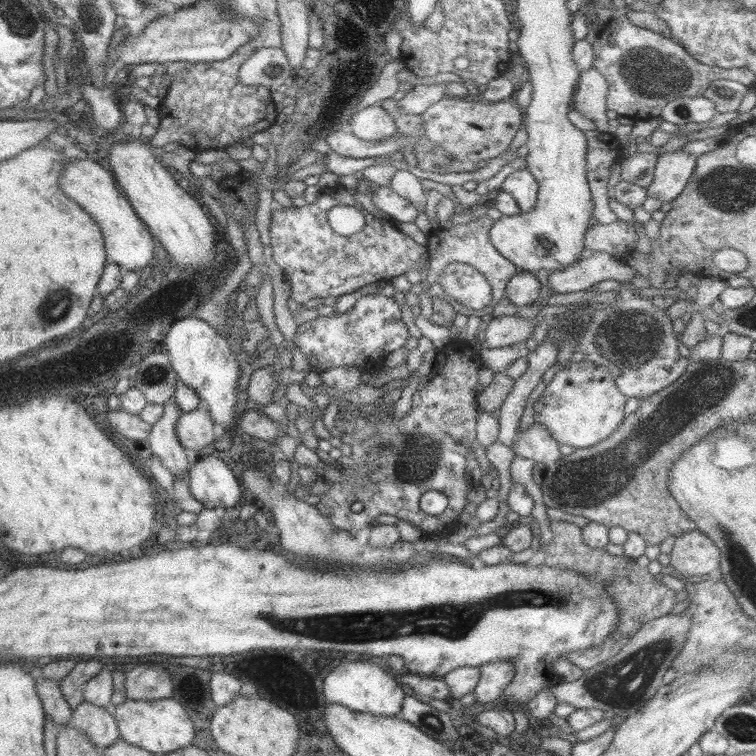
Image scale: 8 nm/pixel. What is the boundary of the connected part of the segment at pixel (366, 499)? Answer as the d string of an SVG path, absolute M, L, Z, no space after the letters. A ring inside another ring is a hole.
M459 338L451 339L448 344L441 349L437 349L435 360L436 368L428 376L428 382L423 388L417 389L413 394L413 403L404 417L394 419L390 417L391 409L386 412L378 411L378 402L382 402L382 397L368 406L355 405L358 412L352 415L352 411L340 409L336 415L334 427L342 430L344 434L352 434L356 428L364 425L374 426L376 433L364 441L354 442L351 445L352 453L350 459L353 464L349 466L347 472L343 472L344 481L330 482L330 487L322 495L316 507L322 512L328 520L331 520L332 526L336 530L354 533L367 525L375 525L376 516L388 514L402 518L414 526L418 526L422 532L426 532L434 537L452 534L453 530L458 528L460 513L468 504L466 495L474 488L469 476L466 476L466 455L476 442L476 423L479 406L477 405L478 370L484 366L481 361L481 355L466 341ZM359 467L367 469L367 474L361 474ZM429 490L439 490L448 497L449 504L442 513L436 516L430 516L419 507L419 500L422 494ZM353 502L362 504L361 512L352 512L350 505Z

